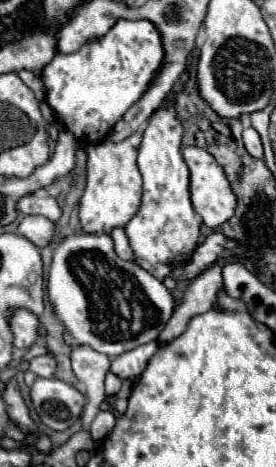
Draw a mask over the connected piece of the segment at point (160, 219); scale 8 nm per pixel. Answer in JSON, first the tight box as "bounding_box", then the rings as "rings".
{"bounding_box":[125,109,201,281],"rings":[[[157,109],[143,129],[139,147],[139,171],[143,175],[143,201],[137,215],[125,225],[129,245],[135,253],[135,263],[149,271],[159,281],[171,275],[171,267],[185,261],[197,247],[201,237],[201,217],[191,205],[189,169],[181,157],[183,127],[175,111]]]}

